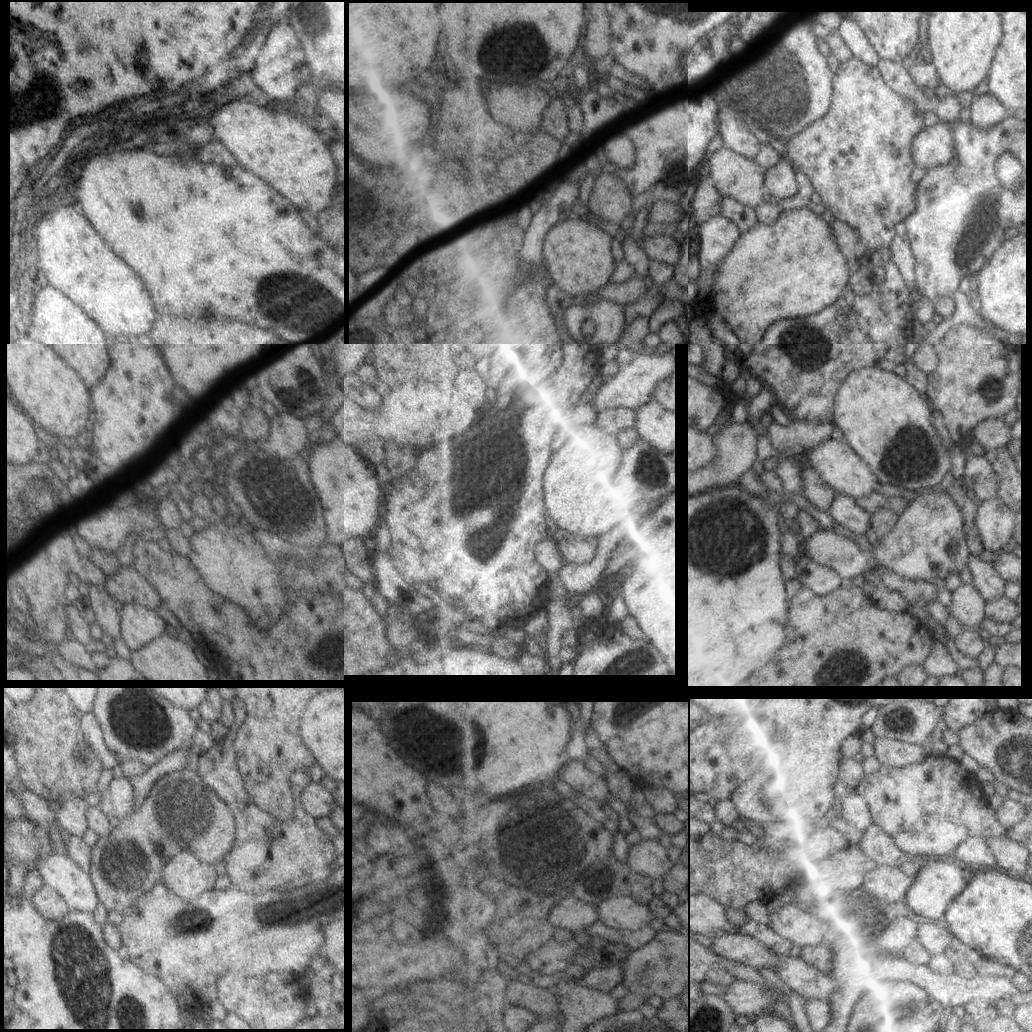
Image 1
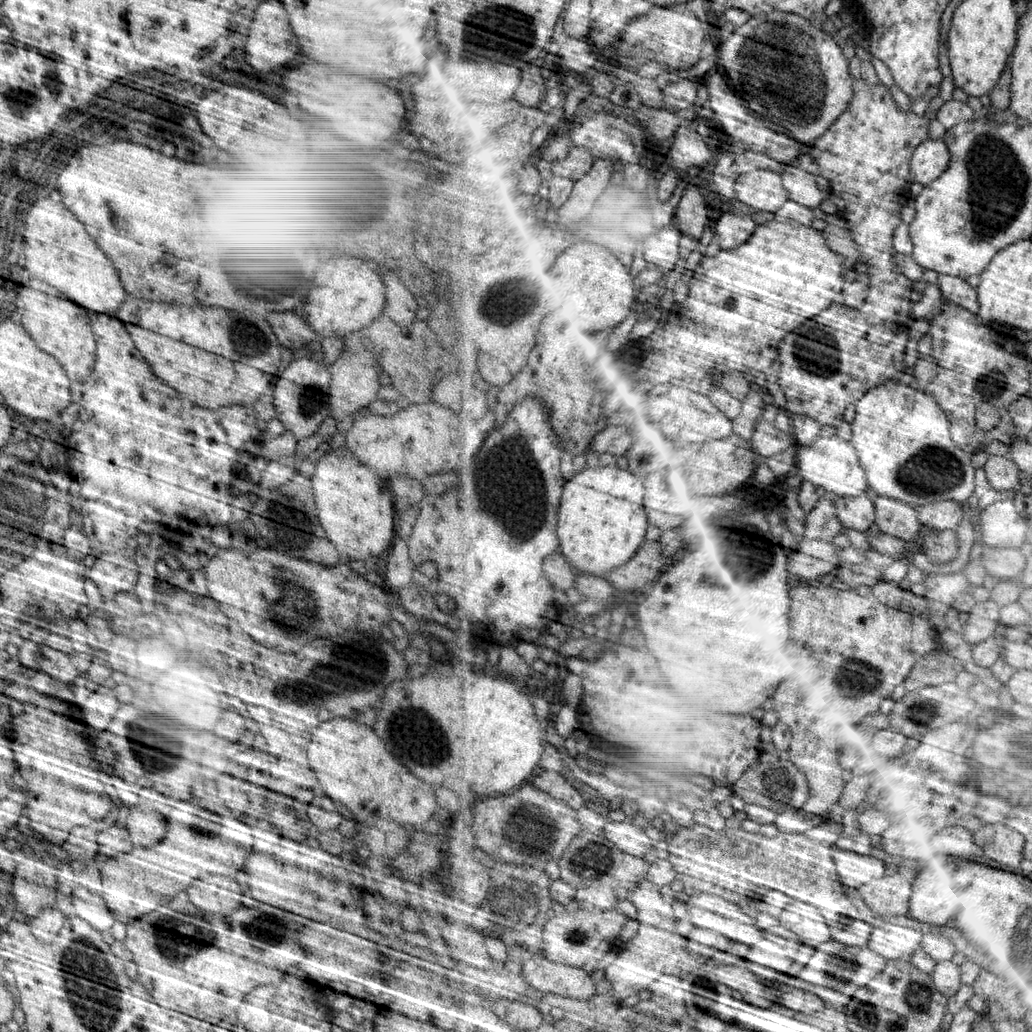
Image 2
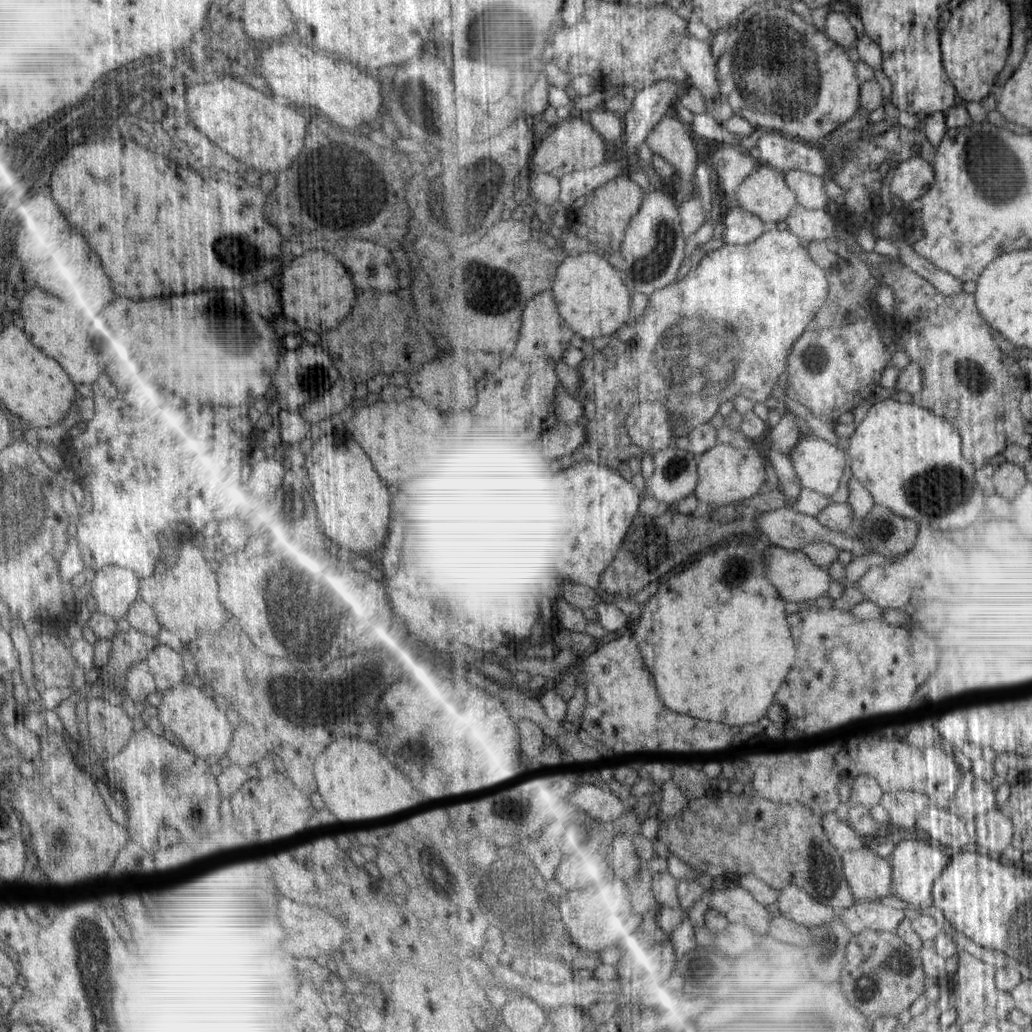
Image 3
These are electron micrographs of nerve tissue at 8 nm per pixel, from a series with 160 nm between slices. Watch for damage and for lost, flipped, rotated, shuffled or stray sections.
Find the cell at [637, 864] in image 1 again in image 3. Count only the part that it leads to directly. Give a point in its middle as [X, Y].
[601, 803]

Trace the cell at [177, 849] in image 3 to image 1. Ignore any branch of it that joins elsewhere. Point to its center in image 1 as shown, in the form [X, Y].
[118, 799]

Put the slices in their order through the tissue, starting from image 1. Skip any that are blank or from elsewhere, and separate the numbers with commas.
1, 2, 3

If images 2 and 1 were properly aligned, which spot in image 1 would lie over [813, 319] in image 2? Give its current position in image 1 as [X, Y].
[799, 319]

